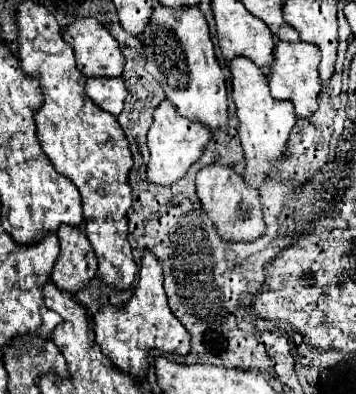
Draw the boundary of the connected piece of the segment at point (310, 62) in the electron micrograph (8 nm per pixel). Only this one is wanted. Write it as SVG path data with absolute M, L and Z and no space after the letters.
M276 40L274 60L270 64L268 72L268 84L270 92L276 100L290 100L294 104L296 116L306 118L312 112L316 112L316 96L320 92L320 76L318 76L318 62L320 62L320 50L314 44L308 42L286 42L286 40Z

